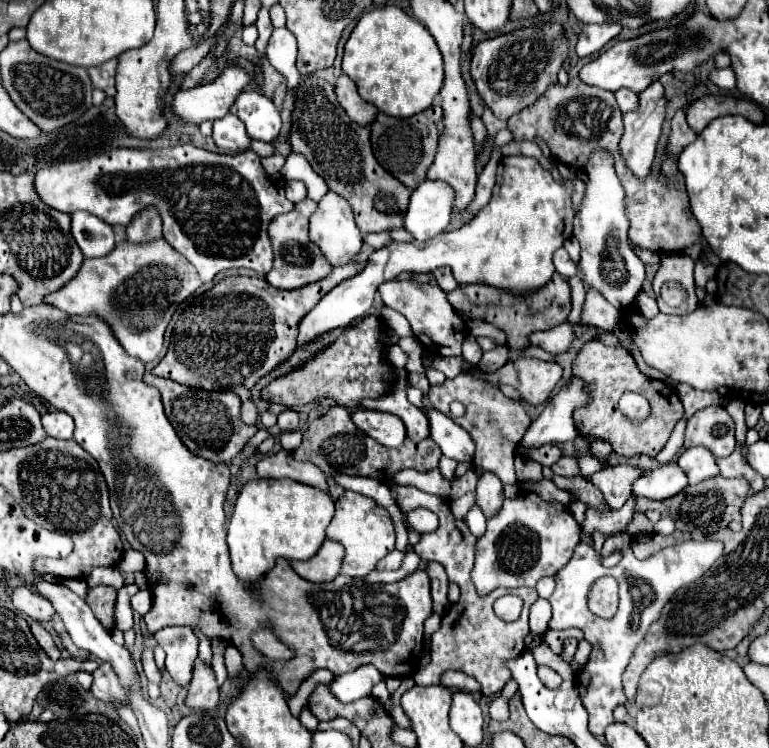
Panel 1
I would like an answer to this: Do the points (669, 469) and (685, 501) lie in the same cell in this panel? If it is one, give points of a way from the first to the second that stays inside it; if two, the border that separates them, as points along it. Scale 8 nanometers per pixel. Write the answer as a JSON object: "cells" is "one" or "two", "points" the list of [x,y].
{"cells":"two","points":[[638,497],[659,501],[670,499],[673,495],[683,491],[689,484]]}

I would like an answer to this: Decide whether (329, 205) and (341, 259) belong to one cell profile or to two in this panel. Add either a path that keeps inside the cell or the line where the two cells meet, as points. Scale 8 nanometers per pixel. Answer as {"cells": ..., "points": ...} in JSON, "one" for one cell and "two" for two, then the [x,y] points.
{"cells":"one","points":[[334,232]]}

